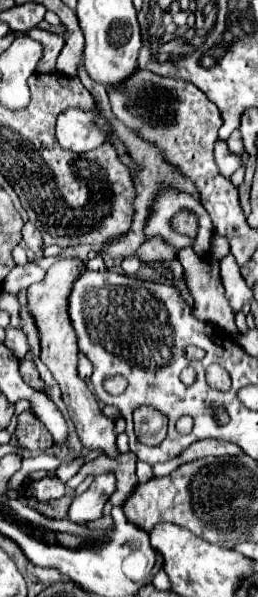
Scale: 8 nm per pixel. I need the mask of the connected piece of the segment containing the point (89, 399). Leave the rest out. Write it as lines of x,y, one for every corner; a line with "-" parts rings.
63,257
57,259
45,279
41,283
33,283
27,289
27,299
29,299
29,309
31,315
35,317
39,335
41,335
41,359
57,379
63,391
63,401
67,405
69,417
73,419
77,433
81,437
83,447
87,449
103,449
109,457
117,455
115,447
115,431
113,431
113,421
107,419
101,413
101,407
95,399
95,395
89,391
87,383
79,377
77,373
77,355
79,355
79,345
75,343
75,329
71,327
71,319
67,315
67,295
71,295
71,283
83,275
85,265
77,257

